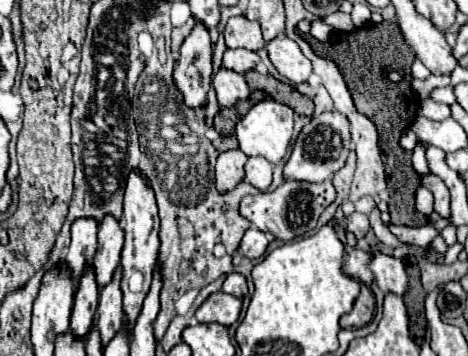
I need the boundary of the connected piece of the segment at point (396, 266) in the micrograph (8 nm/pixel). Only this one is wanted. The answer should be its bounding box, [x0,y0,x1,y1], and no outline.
[369,248,407,296]

